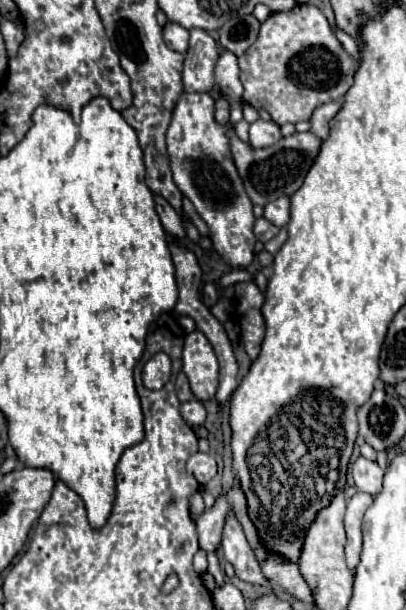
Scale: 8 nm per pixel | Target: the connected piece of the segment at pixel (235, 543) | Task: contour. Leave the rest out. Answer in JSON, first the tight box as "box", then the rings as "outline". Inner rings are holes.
{"box":[221,517,270,585],"outline":[[[229,517],[225,521],[221,551],[223,551],[223,557],[233,565],[235,575],[241,581],[247,581],[253,585],[270,585],[270,581],[263,577],[257,557],[253,549],[247,545],[247,539],[243,537],[243,527],[239,525],[239,521],[235,521],[235,517]]]}

